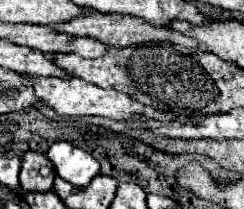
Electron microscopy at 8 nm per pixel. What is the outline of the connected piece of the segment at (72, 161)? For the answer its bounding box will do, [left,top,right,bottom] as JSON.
[46,142,100,188]

